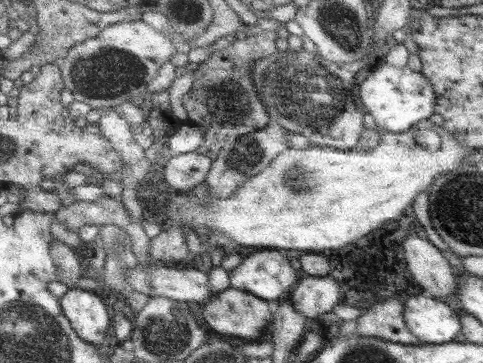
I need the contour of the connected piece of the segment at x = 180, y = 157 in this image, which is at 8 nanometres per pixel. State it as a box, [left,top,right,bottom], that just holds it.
[164,151,215,193]

